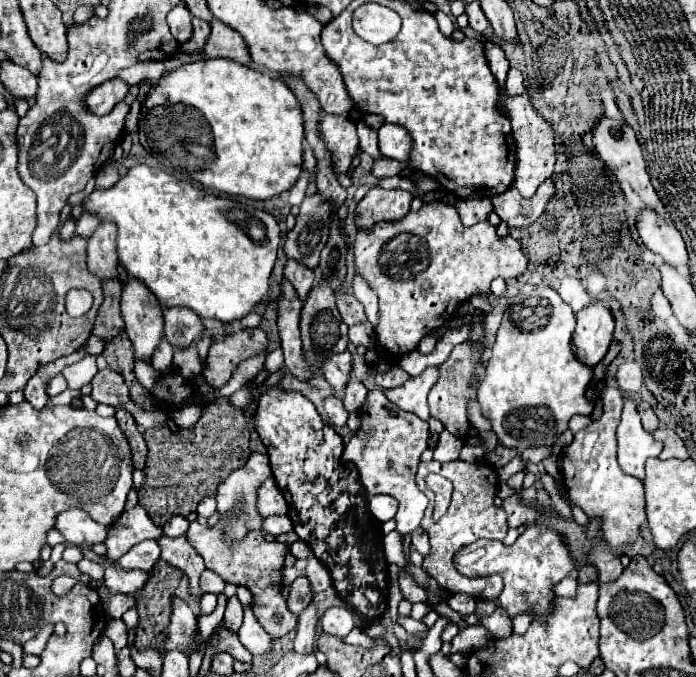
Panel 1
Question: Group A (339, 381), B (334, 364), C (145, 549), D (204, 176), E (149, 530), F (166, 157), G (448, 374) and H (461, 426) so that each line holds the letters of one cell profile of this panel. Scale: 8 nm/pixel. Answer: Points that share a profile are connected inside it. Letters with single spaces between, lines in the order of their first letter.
A B
C
D F
E
G H

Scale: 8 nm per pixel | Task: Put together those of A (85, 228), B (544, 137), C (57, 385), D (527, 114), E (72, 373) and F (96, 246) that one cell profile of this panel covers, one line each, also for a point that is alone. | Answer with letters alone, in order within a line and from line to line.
A
B D
C
E
F

